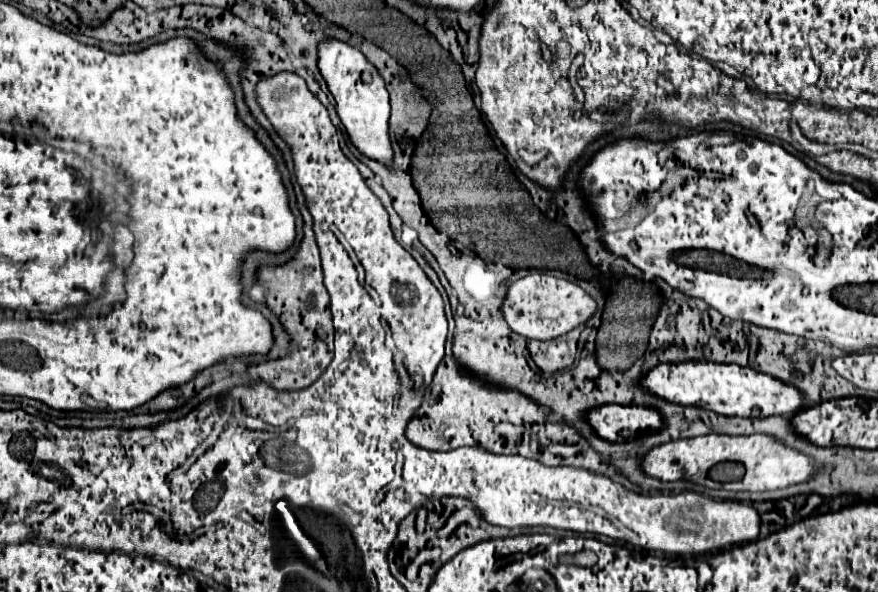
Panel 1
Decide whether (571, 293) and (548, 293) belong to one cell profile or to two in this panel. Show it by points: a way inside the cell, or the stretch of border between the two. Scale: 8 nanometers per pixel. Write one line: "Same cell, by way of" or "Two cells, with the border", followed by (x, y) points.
Same cell, by way of (561, 293)

